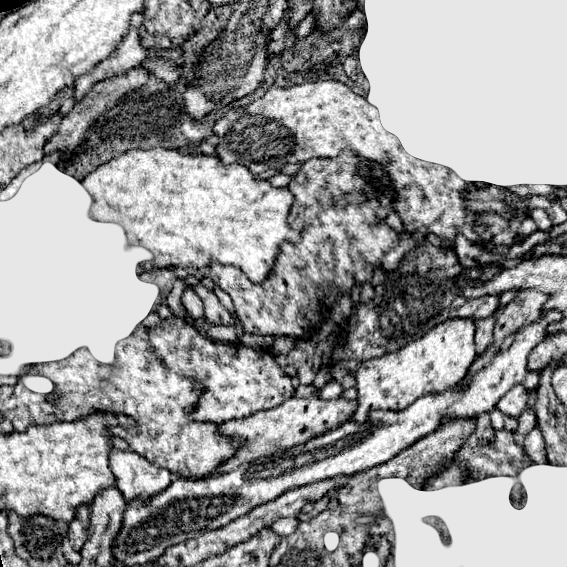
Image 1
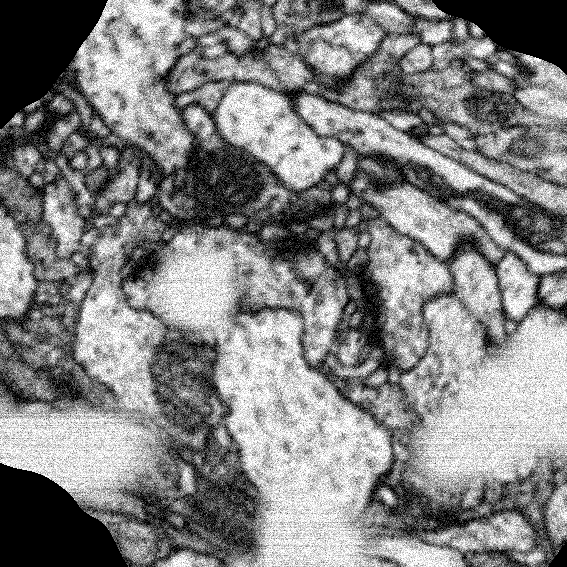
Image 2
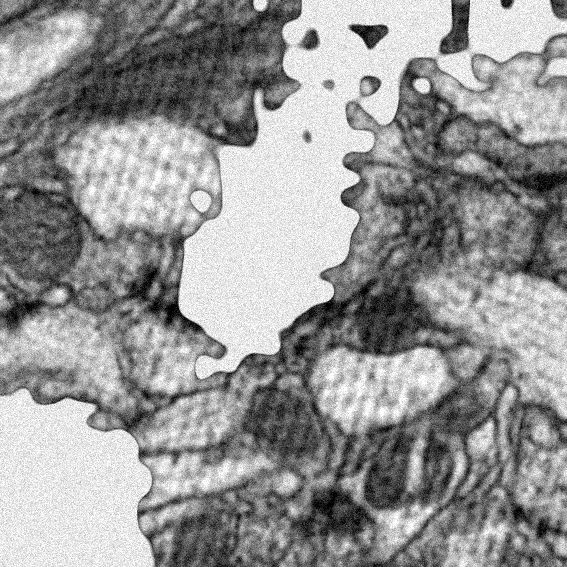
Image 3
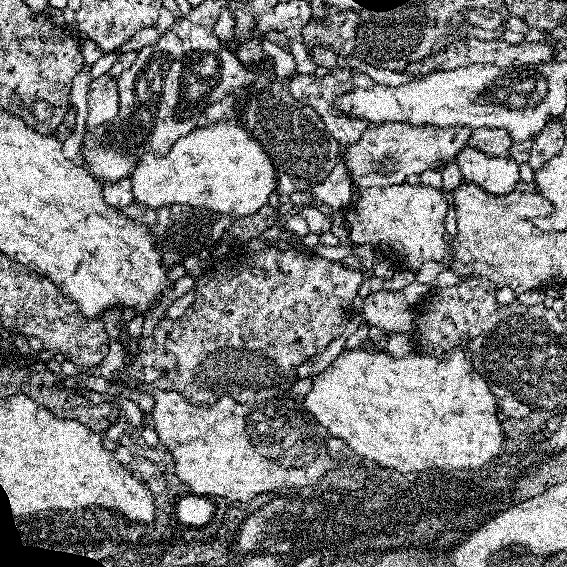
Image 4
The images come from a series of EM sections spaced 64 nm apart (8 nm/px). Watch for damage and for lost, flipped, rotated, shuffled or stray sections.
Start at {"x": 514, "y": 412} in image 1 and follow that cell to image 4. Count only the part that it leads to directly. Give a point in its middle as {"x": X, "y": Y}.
{"x": 103, "y": 101}

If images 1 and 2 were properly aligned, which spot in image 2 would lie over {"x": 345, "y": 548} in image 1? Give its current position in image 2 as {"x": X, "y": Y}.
{"x": 436, "y": 81}

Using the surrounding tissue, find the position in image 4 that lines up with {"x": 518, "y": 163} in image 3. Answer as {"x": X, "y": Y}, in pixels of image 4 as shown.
{"x": 38, "y": 379}

